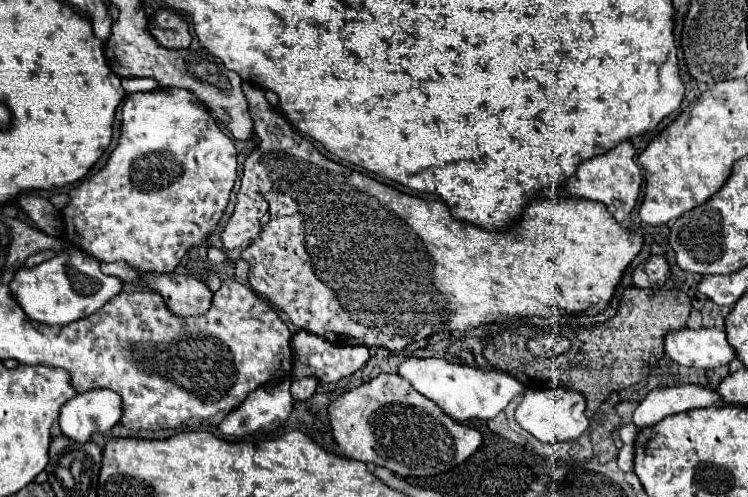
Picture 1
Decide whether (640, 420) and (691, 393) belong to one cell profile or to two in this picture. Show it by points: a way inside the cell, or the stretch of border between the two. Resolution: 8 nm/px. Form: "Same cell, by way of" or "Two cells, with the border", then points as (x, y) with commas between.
Same cell, by way of (673, 392)

